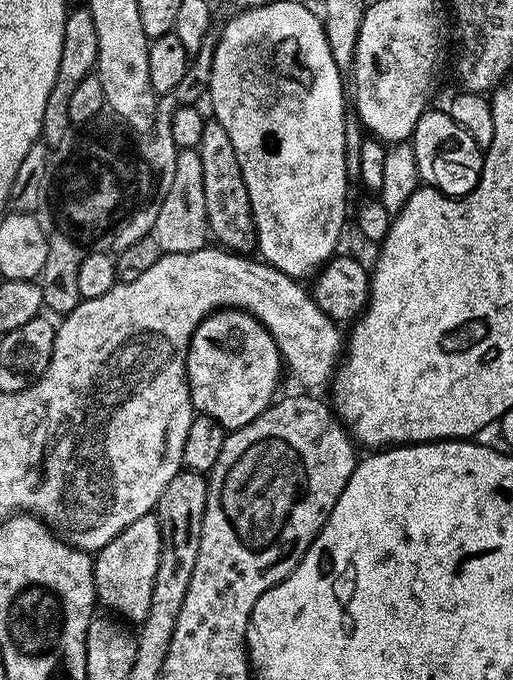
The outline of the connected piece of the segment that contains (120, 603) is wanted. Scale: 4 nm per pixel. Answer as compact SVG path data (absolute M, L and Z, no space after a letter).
M149 514L130 522L130 526L122 530L122 534L115 536L107 546L95 553L92 573L97 601L101 605L105 604L110 610L109 613L125 621L133 620L133 625L140 625L146 614L150 614L154 578L158 576L161 554L162 534L155 515Z

